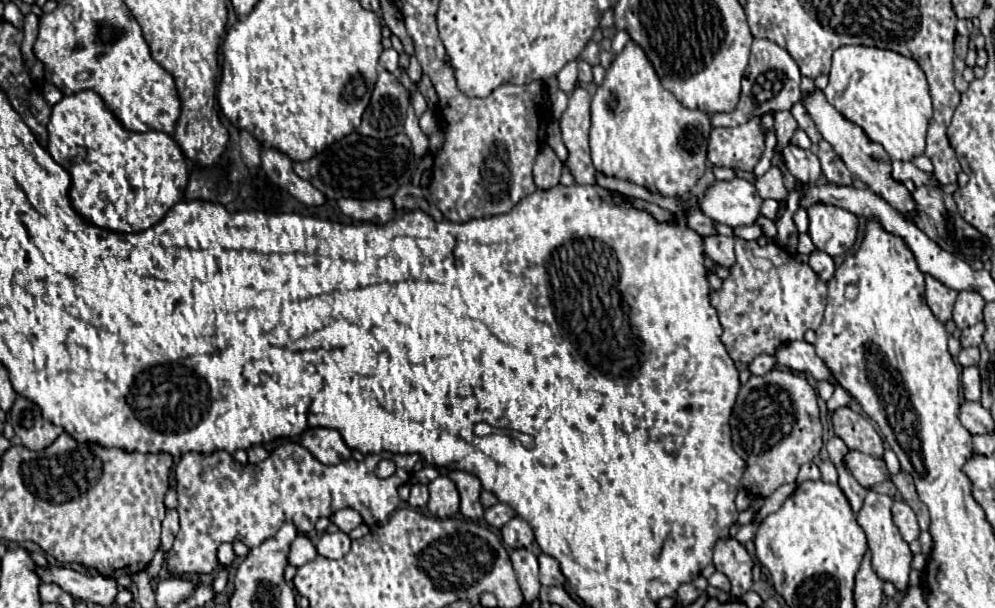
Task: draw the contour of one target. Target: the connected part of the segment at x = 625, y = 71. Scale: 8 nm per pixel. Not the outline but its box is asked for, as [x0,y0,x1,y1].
[591,40,713,196]

